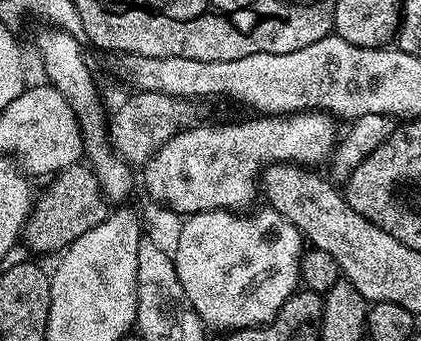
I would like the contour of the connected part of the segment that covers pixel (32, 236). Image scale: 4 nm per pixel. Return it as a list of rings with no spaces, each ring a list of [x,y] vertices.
[[[88,165],[69,166],[50,182],[53,183],[42,194],[40,192],[36,195],[33,209],[25,222],[23,242],[37,254],[56,255],[75,240],[79,240],[83,232],[99,228],[99,224],[103,224],[110,217],[111,206],[106,202],[105,194],[99,188],[99,180]]]

